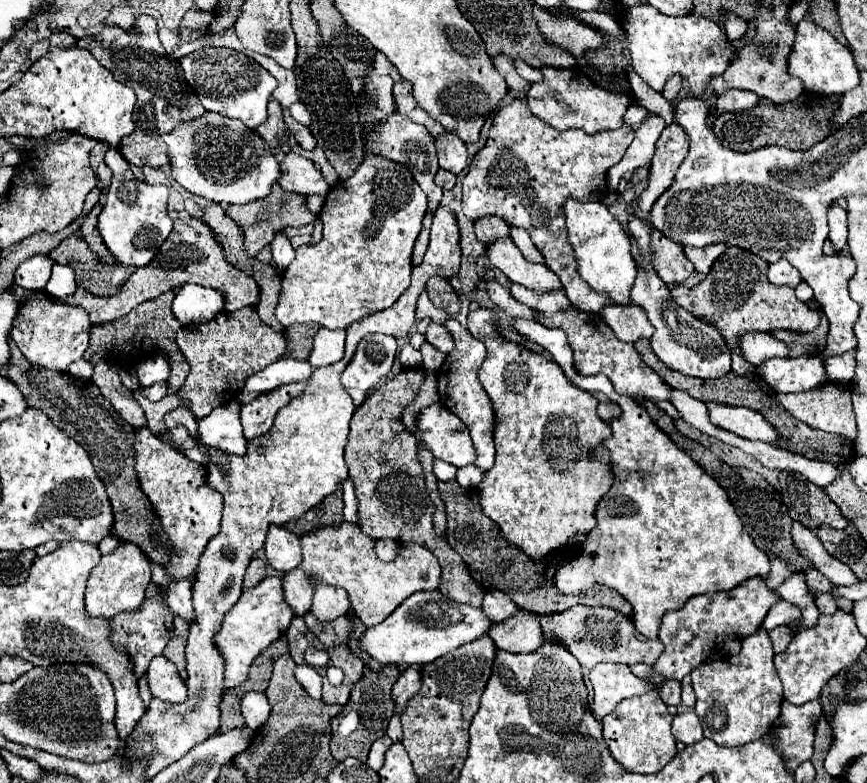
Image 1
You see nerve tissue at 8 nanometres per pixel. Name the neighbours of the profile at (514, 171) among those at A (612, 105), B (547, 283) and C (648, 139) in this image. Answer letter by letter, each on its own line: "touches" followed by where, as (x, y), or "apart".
A: touches (569, 128)
B: touches (555, 274)
C: touches (618, 162)

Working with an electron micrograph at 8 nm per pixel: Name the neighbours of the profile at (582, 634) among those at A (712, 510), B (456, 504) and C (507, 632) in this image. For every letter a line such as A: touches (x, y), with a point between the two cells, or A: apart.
A: touches (640, 631)
B: touches (589, 605)
C: touches (540, 625)

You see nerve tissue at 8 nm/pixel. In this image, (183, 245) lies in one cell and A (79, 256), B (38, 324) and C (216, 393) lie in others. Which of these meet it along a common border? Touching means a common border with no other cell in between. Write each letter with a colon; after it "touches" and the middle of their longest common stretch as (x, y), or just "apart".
A: touches (110, 295)
B: touches (82, 308)
C: touches (239, 308)

